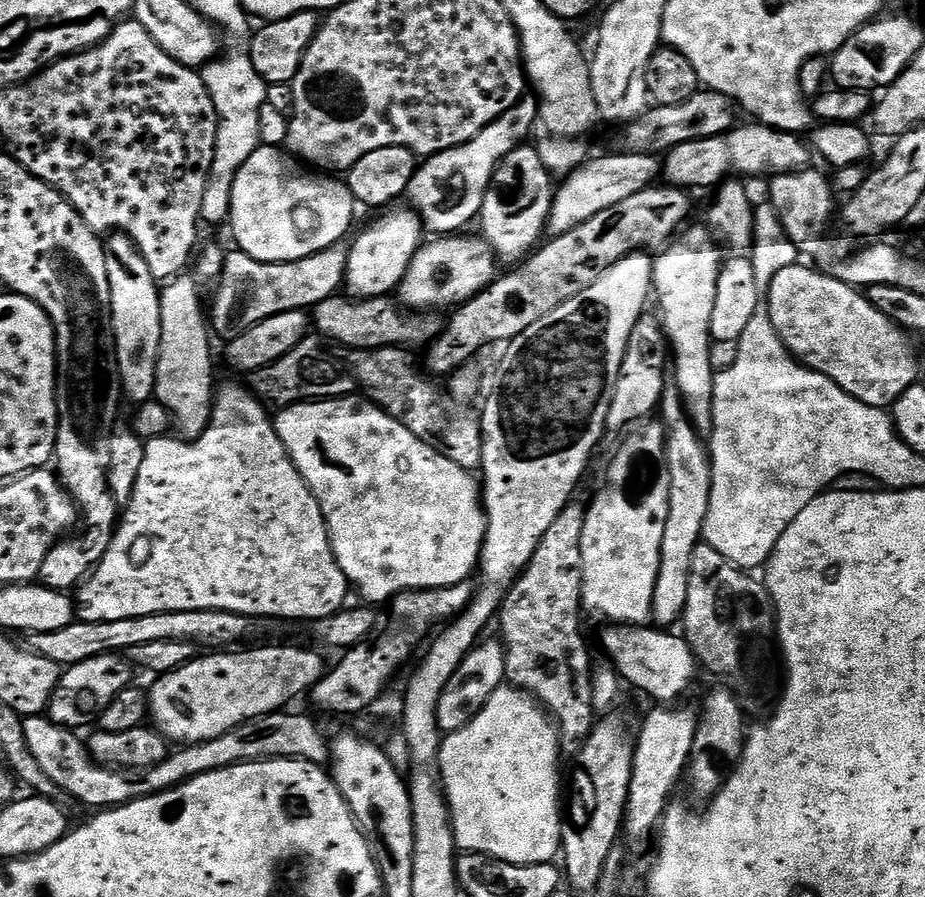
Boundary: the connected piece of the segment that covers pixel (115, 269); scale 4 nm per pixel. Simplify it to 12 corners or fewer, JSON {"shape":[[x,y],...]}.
{"shape":[[130,236],[104,240],[120,386],[156,394],[161,285]]}

